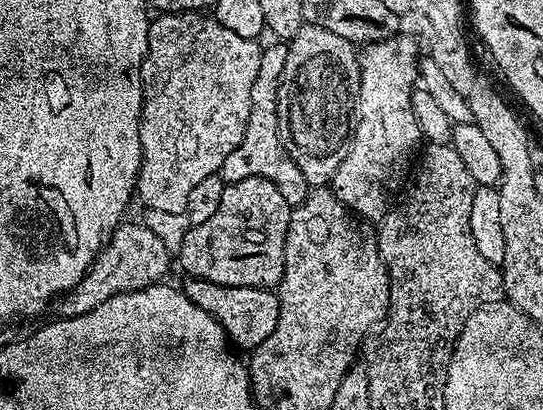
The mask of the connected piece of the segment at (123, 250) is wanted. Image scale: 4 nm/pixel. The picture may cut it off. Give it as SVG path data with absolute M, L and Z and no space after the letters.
M141 222L127 223L120 223L107 237L103 251L96 256L83 281L62 297L64 317L80 316L105 302L110 296L132 288L147 288L150 284L160 283L166 277L163 275L166 274L167 267L173 264L172 253L161 242L161 238L157 238L157 234L153 234L153 230L149 230Z

